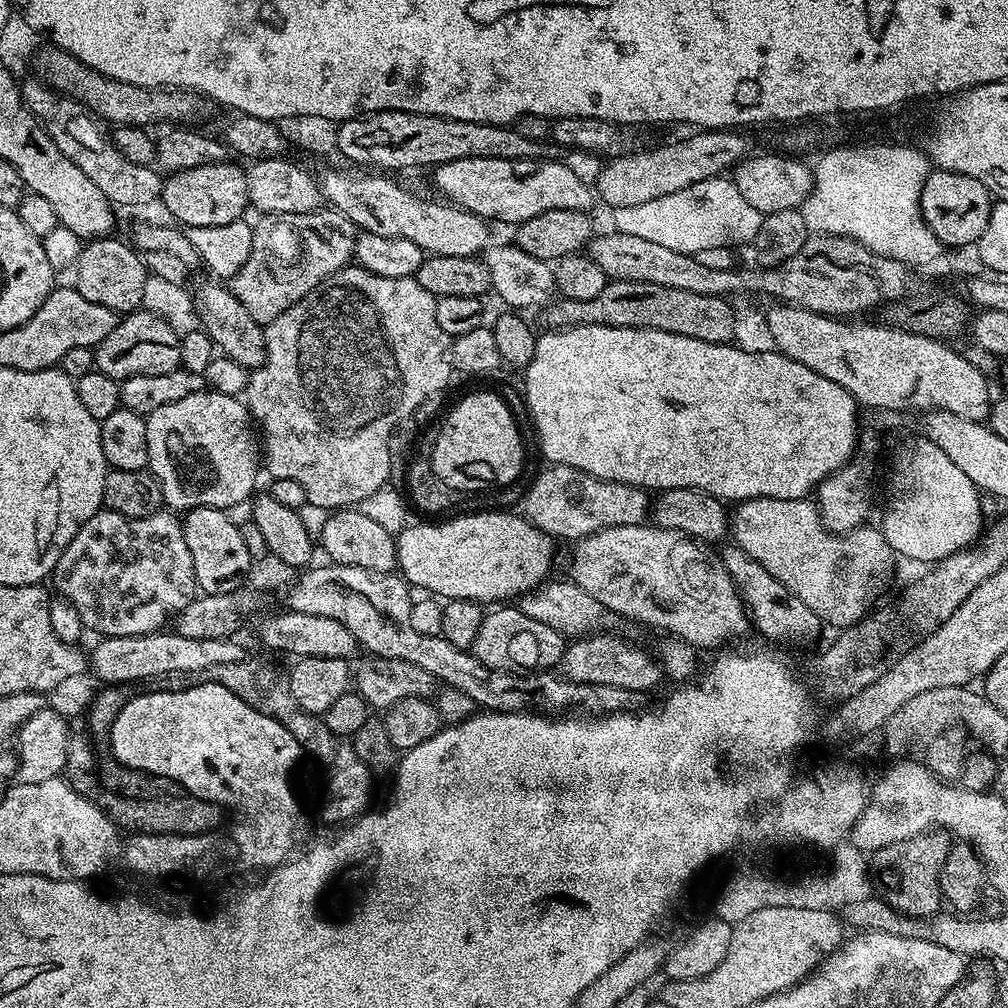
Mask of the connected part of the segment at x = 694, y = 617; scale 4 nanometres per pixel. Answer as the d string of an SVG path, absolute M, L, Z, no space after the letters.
M647 523L630 526L610 526L571 545L572 572L570 579L590 598L598 598L609 613L617 612L628 620L649 624L652 628L665 628L668 634L692 645L697 650L719 649L726 640L744 636L750 632L749 609L740 596L721 557L712 553L707 543L691 538L682 538L679 532L668 532L664 528Z

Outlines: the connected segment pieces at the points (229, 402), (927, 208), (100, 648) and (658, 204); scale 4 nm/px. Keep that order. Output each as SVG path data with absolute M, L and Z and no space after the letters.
M194 390L186 394L186 398L178 398L178 402L169 402L167 406L158 406L158 410L146 417L147 471L158 482L164 504L180 514L190 511L191 508L226 510L238 502L248 500L257 491L258 436L254 431L247 403L221 392L200 391Z
M939 170L929 171L920 195L920 206L928 228L940 239L941 245L952 250L968 243L975 243L978 238L982 238L986 222L990 222L993 203L992 193L986 186L982 186L982 182L978 182L978 178Z
M161 630L158 632L151 632L149 636L106 636L103 637L93 652L90 652L90 672L97 681L105 680L108 684L128 684L131 680L148 680L151 676L164 676L167 672L188 672L187 674L199 674L203 669L208 666L217 665L220 662L238 662L239 660L245 659L246 653L244 648L240 644L235 644L235 639L225 638L222 640L199 640L198 638L182 638L176 633L175 630Z
M728 178L694 182L694 186L686 186L686 190L642 202L642 206L622 206L615 209L614 216L615 231L634 234L634 238L647 238L670 250L689 254L711 250L714 246L735 249L736 244L751 245L762 219L762 213L754 210L754 206L750 206L750 202L738 194L738 186Z

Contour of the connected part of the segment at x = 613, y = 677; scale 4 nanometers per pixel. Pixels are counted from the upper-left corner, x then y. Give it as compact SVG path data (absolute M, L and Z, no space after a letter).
M601 630L591 636L576 638L564 649L562 661L563 675L574 682L597 684L598 686L618 686L626 694L648 692L659 680L665 679L660 661L644 648L623 640L620 636L611 636L608 630Z

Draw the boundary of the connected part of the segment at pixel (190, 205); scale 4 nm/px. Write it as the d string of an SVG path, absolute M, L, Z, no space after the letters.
M225 162L173 172L164 180L163 204L165 210L177 220L173 221L184 228L226 226L226 222L239 220L245 215L244 211L249 211L247 171L236 164Z

